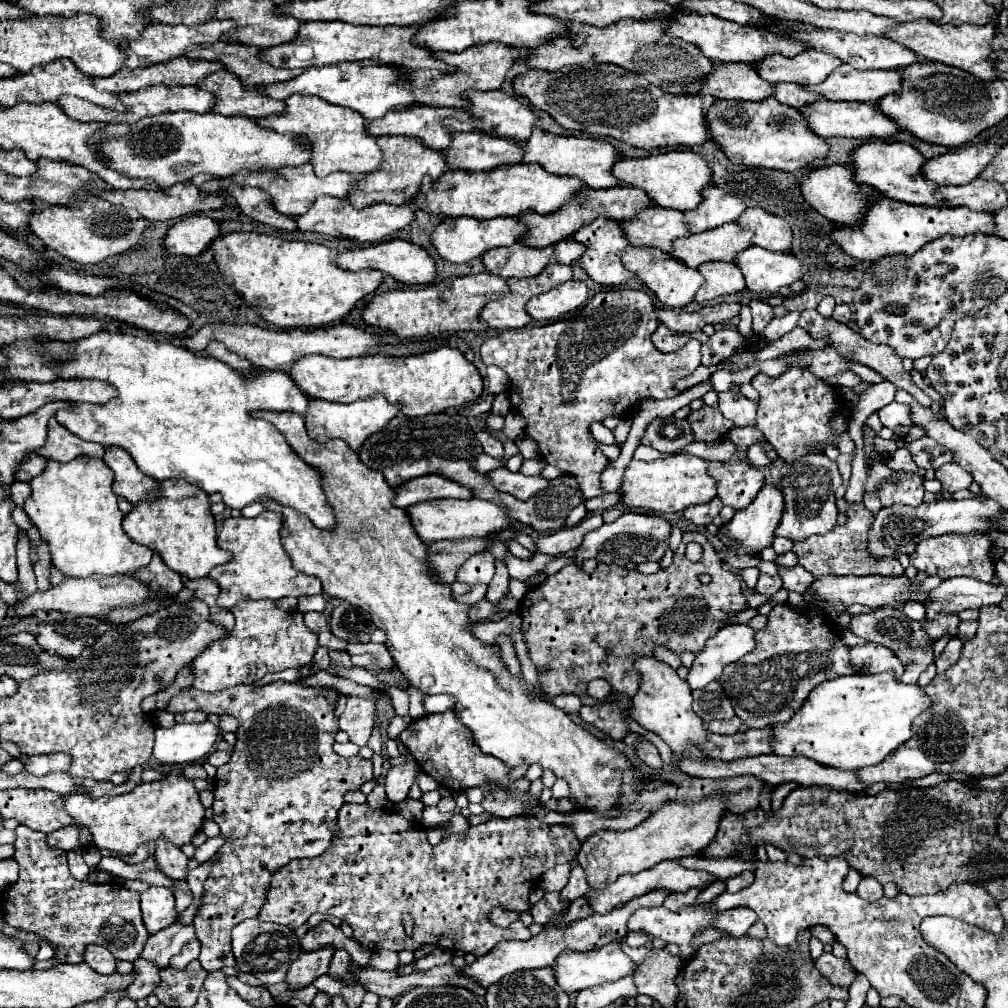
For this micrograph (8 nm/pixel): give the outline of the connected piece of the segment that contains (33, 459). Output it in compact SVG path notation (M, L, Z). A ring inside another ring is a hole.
M28 454L20 464L18 464L18 470L16 470L16 480L22 480L22 482L28 482L30 478L34 478L34 476L38 476L42 470L44 470L44 466L46 466L46 462L48 462L48 458L42 458L42 456L38 456L38 454Z

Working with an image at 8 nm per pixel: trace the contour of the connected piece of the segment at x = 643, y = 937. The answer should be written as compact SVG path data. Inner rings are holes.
M628 932L628 936L624 938L624 942L626 942L628 946L632 946L632 948L640 948L640 946L644 946L648 940L650 940L650 938L648 938L648 934L644 934L644 932Z

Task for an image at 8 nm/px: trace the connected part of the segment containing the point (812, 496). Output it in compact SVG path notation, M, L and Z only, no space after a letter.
M806 454L792 464L782 464L780 468L780 486L784 494L784 512L780 526L776 528L776 536L786 538L802 538L806 540L812 534L824 534L836 526L836 502L834 488L842 484L842 476L838 464L830 460L826 454Z

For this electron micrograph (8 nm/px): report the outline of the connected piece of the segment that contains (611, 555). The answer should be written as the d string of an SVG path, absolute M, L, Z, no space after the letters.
M626 512L612 524L602 524L598 530L588 532L588 538L584 538L582 546L578 548L576 562L582 564L588 558L602 560L602 548L604 548L604 564L618 564L628 566L630 562L640 564L646 560L660 562L666 554L666 540L670 538L670 522L662 516L650 516L650 514L636 514Z

